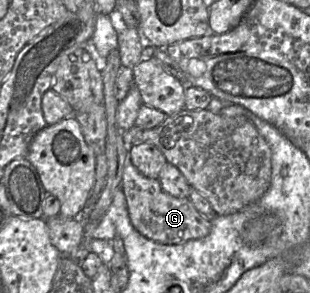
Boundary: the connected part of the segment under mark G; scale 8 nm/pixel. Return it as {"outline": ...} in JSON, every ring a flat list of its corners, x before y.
{"outline":[[128,161,122,175,122,191,126,198,129,218,133,227,144,237,165,245,183,242,207,236,211,223,204,218,188,198,177,198,166,193,159,179,143,176]]}

